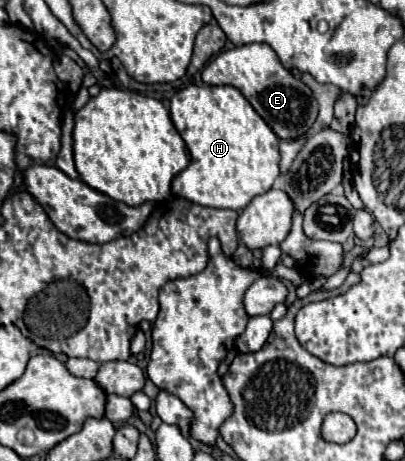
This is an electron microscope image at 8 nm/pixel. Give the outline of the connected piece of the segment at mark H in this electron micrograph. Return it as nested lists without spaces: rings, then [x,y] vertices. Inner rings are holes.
[[[189,85],[181,89],[171,99],[171,119],[187,143],[191,163],[183,169],[171,183],[175,195],[191,199],[203,207],[213,209],[243,209],[255,195],[261,195],[273,187],[273,181],[281,175],[279,171],[279,137],[265,123],[265,119],[251,107],[251,103],[243,97],[243,93],[231,85],[213,87],[213,85]]]

